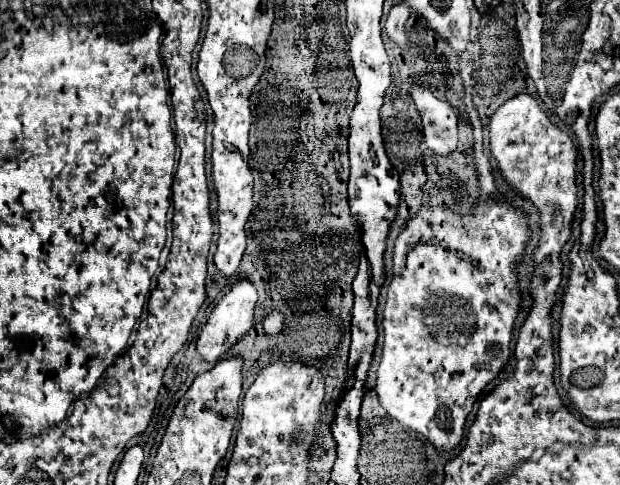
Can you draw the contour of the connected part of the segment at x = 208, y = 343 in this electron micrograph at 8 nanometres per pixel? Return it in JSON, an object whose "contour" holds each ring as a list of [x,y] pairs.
{"contour":[[[243,278],[237,284],[233,284],[233,288],[219,300],[219,304],[211,312],[211,318],[201,328],[201,334],[199,334],[199,340],[197,340],[197,350],[205,360],[217,362],[223,354],[227,354],[227,350],[233,344],[237,344],[247,334],[247,330],[253,324],[253,308],[257,304],[257,298],[259,296],[257,296],[255,286],[247,278]]]}

